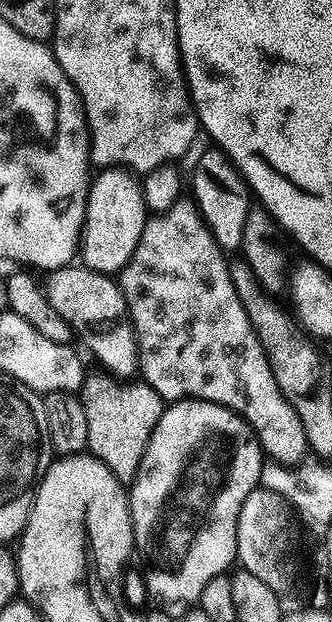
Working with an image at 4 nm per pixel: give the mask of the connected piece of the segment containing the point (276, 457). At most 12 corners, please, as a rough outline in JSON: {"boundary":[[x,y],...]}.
{"boundary":[[192,200],[119,284],[140,376],[225,405],[296,467],[303,423]]}

